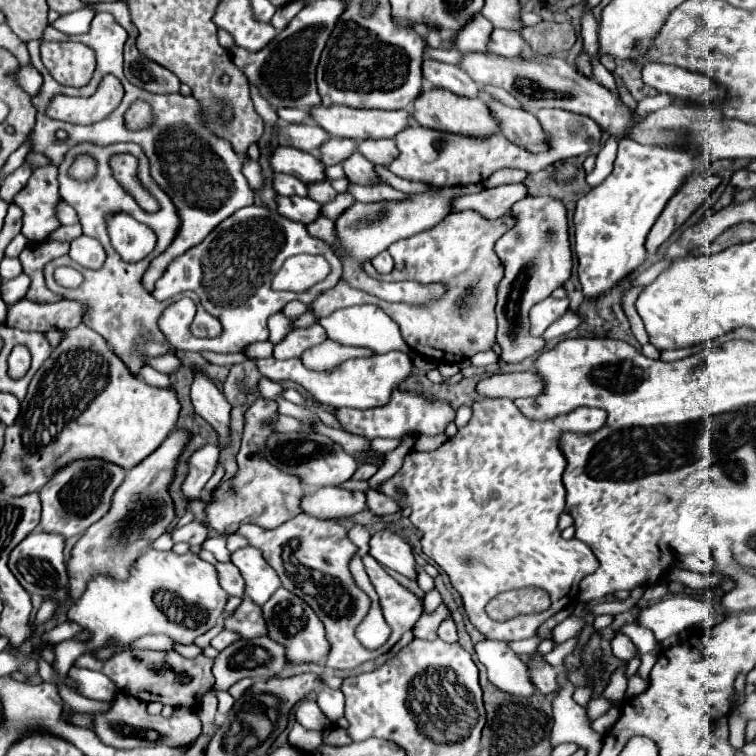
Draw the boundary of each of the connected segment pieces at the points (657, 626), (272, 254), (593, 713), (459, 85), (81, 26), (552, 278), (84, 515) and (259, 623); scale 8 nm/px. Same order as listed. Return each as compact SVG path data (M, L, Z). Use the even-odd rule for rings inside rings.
M669 597L661 599L639 611L637 619L643 627L651 629L657 641L667 639L669 635L679 635L691 625L705 621L711 613L711 607L695 597Z
M245 207L235 211L229 219L225 219L199 247L193 247L187 251L187 255L181 255L181 259L173 261L163 277L155 283L153 297L155 299L169 299L177 293L177 283L181 283L181 291L195 291L201 297L203 307L213 313L221 321L221 335L213 339L197 339L197 337L177 337L169 325L163 325L161 331L167 333L169 343L175 349L183 351L215 351L215 353L243 353L247 345L257 341L269 339L267 319L283 307L297 299L305 305L311 305L315 297L319 297L323 291L337 285L341 279L343 267L339 257L329 249L327 243L311 237L303 223L295 223L277 211L265 209L265 207ZM297 253L313 253L313 255L325 255L325 259L331 265L331 275L315 285L311 291L305 291L303 295L295 295L291 291L271 291L271 279L281 269L283 261Z
M602 695L599 697L593 697L591 701L589 701L589 707L587 707L587 715L589 715L589 719L597 719L599 715L603 715L605 711L609 711L613 704L606 700Z
M427 59L423 61L423 77L427 83L447 89L455 95L479 97L477 83L465 71L459 71L457 65L447 65L447 63Z
M85 5L83 9L73 11L69 15L63 15L61 19L57 19L53 23L53 27L59 29L59 31L63 31L63 33L71 33L71 35L73 33L87 33L89 27L91 27L93 17L95 17L93 5Z
M523 197L511 209L517 225L507 231L495 245L495 251L505 265L505 277L499 283L497 295L497 343L501 345L501 361L521 363L523 359L543 351L545 339L529 333L529 309L549 297L571 277L573 257L569 245L567 209L555 197Z
M75 461L63 471L57 471L53 479L39 491L43 513L39 531L59 533L65 539L73 535L83 535L83 531L99 521L111 507L111 497L119 483L125 479L125 471L107 461Z
M243 597L243 603L239 609L225 619L225 627L231 631L237 631L243 639L255 639L267 635L267 623L263 619L261 607L251 603L249 597Z

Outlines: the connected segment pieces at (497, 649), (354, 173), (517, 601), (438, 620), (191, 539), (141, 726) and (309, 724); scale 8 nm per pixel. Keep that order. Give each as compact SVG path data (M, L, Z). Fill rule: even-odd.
M483 639L475 643L475 653L485 665L489 681L499 689L513 695L531 695L535 691L527 679L527 665L517 657L507 641Z
M361 153L351 155L351 159L347 159L347 163L343 163L345 175L357 183L357 185L379 185L383 183L379 173L375 171L375 165L371 161L367 161Z
M527 587L527 589L513 589L513 591L497 595L495 599L491 599L487 603L485 611L491 619L507 621L521 613L545 611L545 609L549 609L549 603L551 603L551 599L549 599L547 591L537 589L537 587L535 589Z
M441 603L433 613L423 613L419 617L419 621L413 627L413 635L417 639L425 639L425 641L433 641L437 637L437 629L439 625L451 617L451 611Z
M193 521L183 527L175 527L171 531L171 537L175 543L187 541L189 545L201 545L209 537L209 527L203 521Z
M119 693L119 697L113 701L109 713L105 715L93 715L93 731L95 735L111 745L111 747L123 747L123 749L131 749L131 747L153 747L153 745L167 745L167 747L183 747L189 745L197 739L197 735L201 733L201 721L197 717L197 713L189 707L175 707L171 717L161 717L161 715L149 715L145 709L145 703Z
M305 699L295 707L295 717L305 729L315 729L315 731L325 731L331 727L331 721L321 713L315 701Z

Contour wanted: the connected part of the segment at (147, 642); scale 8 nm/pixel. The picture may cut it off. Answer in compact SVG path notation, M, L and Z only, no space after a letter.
M153 635L153 637L143 637L139 641L135 641L131 647L147 647L147 649L159 649L159 651L173 651L175 641L169 639L167 635Z

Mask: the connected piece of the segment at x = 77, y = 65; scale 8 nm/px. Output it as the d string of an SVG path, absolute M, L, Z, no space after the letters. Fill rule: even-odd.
M68 41L59 45L43 42L40 54L53 79L69 87L87 85L96 68L93 50L79 42Z

